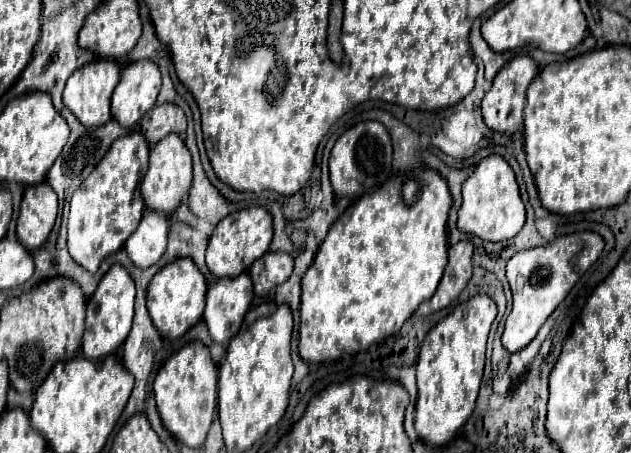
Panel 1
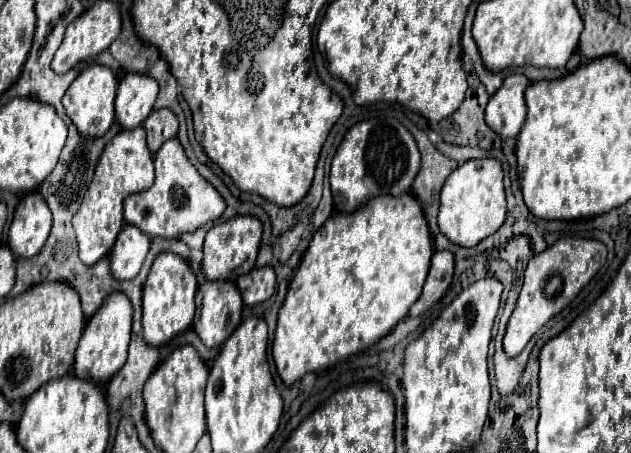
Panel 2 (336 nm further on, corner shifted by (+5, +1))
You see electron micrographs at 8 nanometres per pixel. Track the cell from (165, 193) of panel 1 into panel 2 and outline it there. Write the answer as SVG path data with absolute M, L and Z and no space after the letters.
M176 137L166 141L158 149L158 153L154 155L154 165L156 165L156 179L152 187L142 193L128 195L124 199L126 223L134 223L150 237L174 239L180 237L182 233L198 229L208 221L218 219L224 213L226 203L222 195L196 171L196 167L190 163L190 159L184 153L184 147Z

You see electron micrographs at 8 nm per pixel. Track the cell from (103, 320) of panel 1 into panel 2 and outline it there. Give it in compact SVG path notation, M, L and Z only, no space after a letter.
M114 291L104 299L102 307L86 323L86 329L84 329L82 339L78 343L78 349L76 349L74 373L80 379L90 379L94 383L110 381L110 377L126 361L126 351L128 351L128 343L130 343L130 329L132 329L132 305L130 305L130 299L124 293Z

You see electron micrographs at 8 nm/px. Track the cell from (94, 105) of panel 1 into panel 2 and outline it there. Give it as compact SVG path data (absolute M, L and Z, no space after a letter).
M92 63L68 87L68 91L66 91L64 99L62 99L62 105L66 109L66 115L78 127L78 131L84 133L86 137L98 137L98 135L104 135L110 129L110 125L114 121L116 85L118 85L118 79L108 67Z

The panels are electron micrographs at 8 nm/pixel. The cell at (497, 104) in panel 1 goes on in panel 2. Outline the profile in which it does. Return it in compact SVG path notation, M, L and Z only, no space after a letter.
M512 73L504 79L502 87L490 97L486 105L486 123L500 137L516 137L526 119L524 91L530 85L526 75Z

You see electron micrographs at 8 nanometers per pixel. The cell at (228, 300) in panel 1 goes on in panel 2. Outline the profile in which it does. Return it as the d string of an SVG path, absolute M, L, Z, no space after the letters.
M206 281L204 285L200 285L198 297L200 297L200 317L198 323L194 319L194 329L208 349L222 347L222 343L238 327L242 317L242 297L238 295L238 287L234 287L232 281Z

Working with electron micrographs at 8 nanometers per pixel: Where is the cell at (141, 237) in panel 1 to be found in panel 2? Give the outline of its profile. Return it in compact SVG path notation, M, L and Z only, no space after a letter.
M124 225L114 247L112 247L112 277L114 279L134 279L146 259L150 249L150 237L134 225Z

